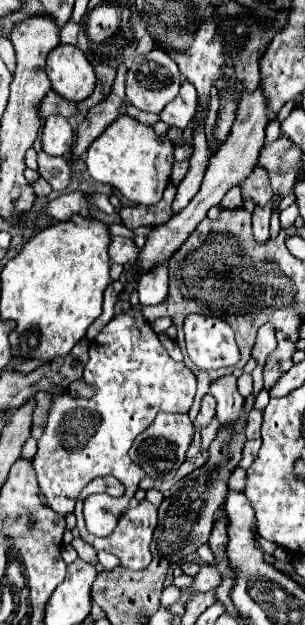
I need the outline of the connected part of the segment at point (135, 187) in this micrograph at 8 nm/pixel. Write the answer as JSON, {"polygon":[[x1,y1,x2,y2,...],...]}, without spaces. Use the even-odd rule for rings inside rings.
{"polygon":[[123,114,91,142,85,162,95,182,111,184,135,204,157,204,163,198,175,158,173,144,167,140,167,136,157,136,151,126]]}

